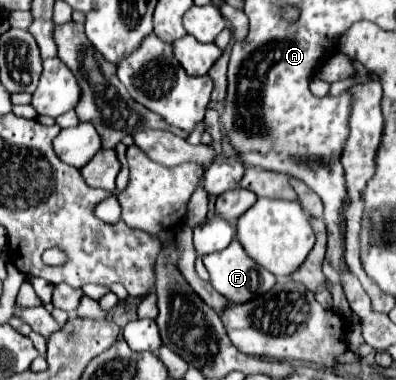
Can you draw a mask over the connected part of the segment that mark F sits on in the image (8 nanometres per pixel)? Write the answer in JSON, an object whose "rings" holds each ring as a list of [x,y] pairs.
{"rings":[[[233,240],[231,246],[227,246],[227,250],[221,250],[219,254],[205,256],[203,264],[211,276],[209,280],[211,280],[213,288],[233,304],[249,302],[251,298],[271,290],[271,286],[275,284],[275,276],[269,270],[265,270],[263,266],[259,266],[257,262],[251,262],[251,258],[247,258],[247,252],[243,250],[243,246],[237,240]]]}

